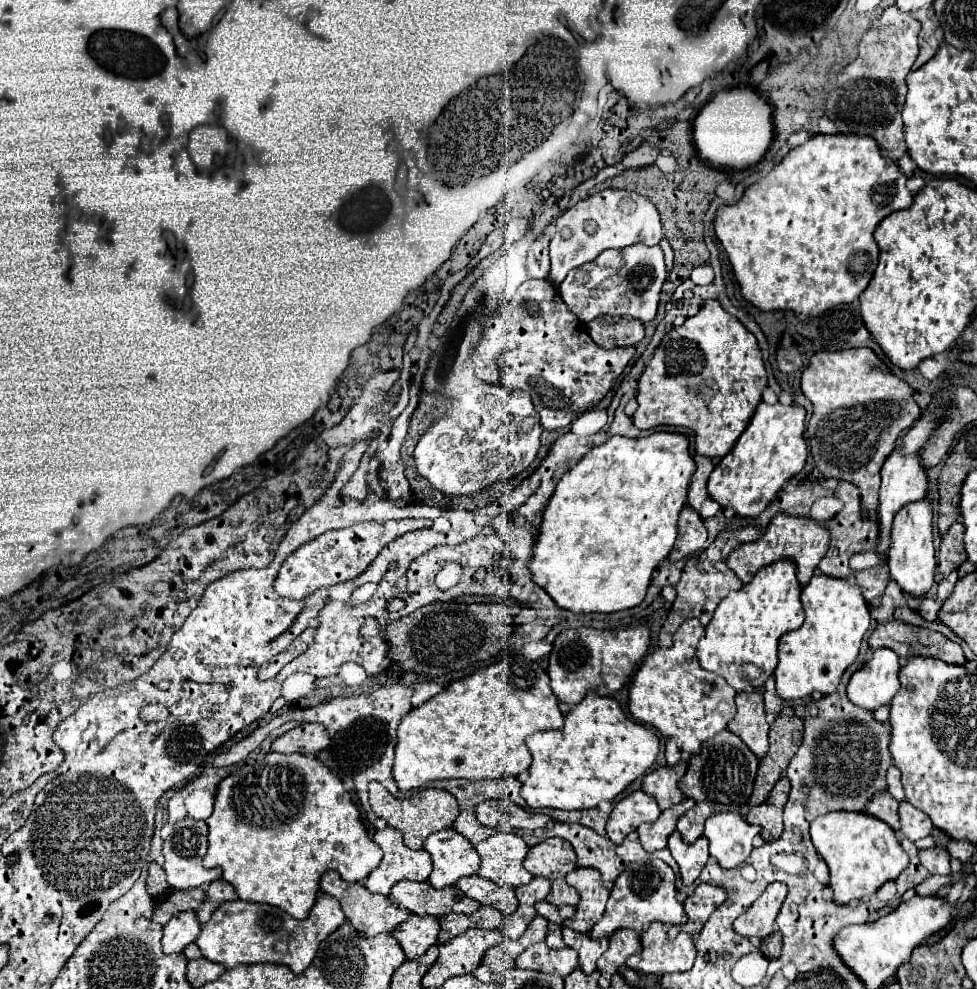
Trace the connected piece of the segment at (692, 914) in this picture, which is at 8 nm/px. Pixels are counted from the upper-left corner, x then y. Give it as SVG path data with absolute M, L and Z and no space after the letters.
M699 883L693 895L685 899L685 911L689 921L681 925L681 931L697 935L705 921L711 917L711 913L727 899L727 891L723 887L711 885L711 883Z

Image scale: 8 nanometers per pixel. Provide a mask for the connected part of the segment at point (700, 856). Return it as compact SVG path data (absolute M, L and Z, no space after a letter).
M673 831L669 835L669 851L681 869L681 879L685 885L691 885L699 877L709 859L709 843L705 837L699 837L695 843L689 845L683 843L679 831Z

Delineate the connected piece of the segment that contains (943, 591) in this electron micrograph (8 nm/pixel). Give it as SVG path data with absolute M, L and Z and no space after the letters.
M951 571L949 573L949 577L945 577L941 583L939 583L939 589L937 589L937 597L941 599L941 601L945 601L951 593L953 593L953 587L955 587L955 583L957 583L957 571Z

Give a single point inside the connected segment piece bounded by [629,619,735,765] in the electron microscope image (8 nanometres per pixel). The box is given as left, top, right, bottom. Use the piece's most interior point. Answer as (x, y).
(670, 692)

